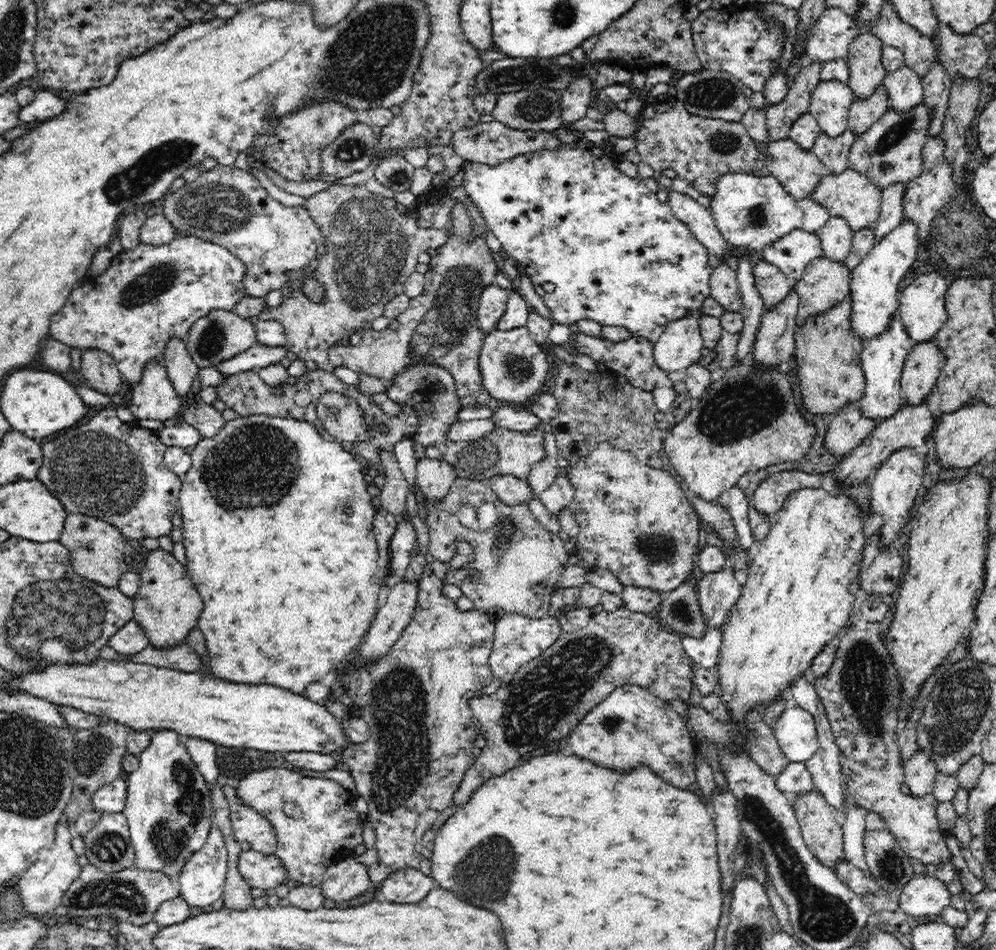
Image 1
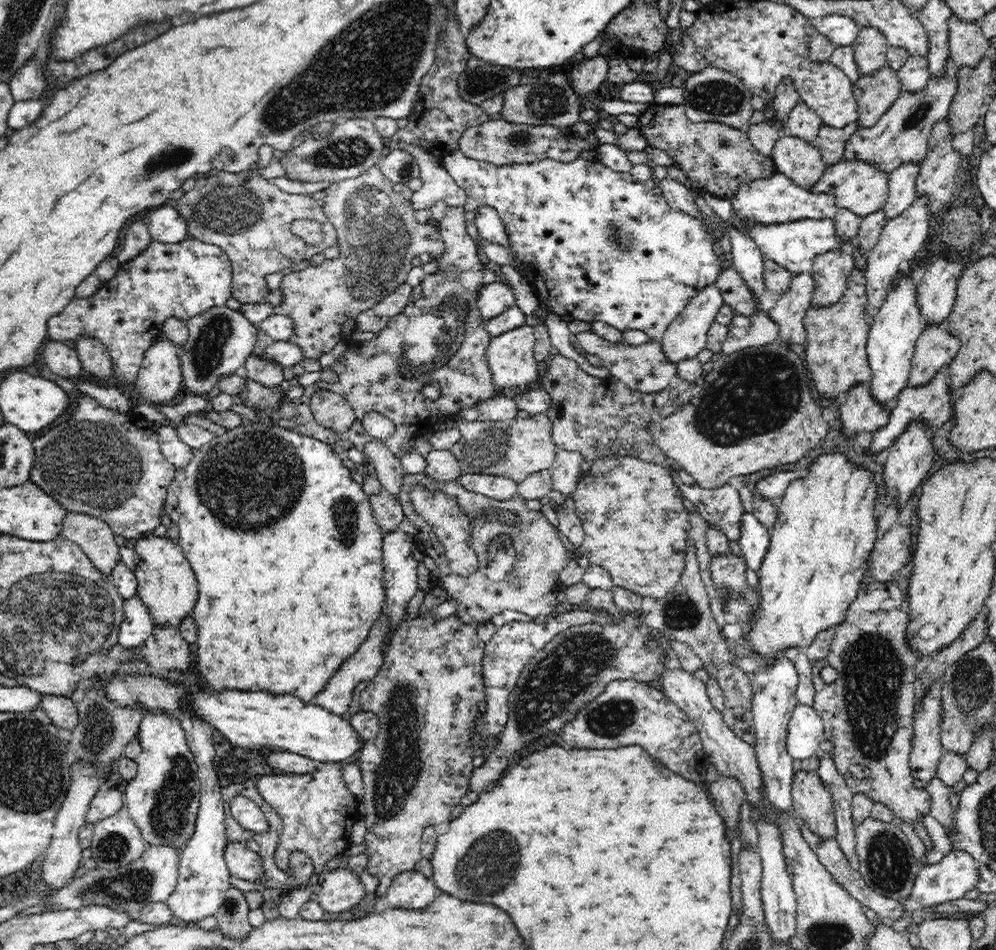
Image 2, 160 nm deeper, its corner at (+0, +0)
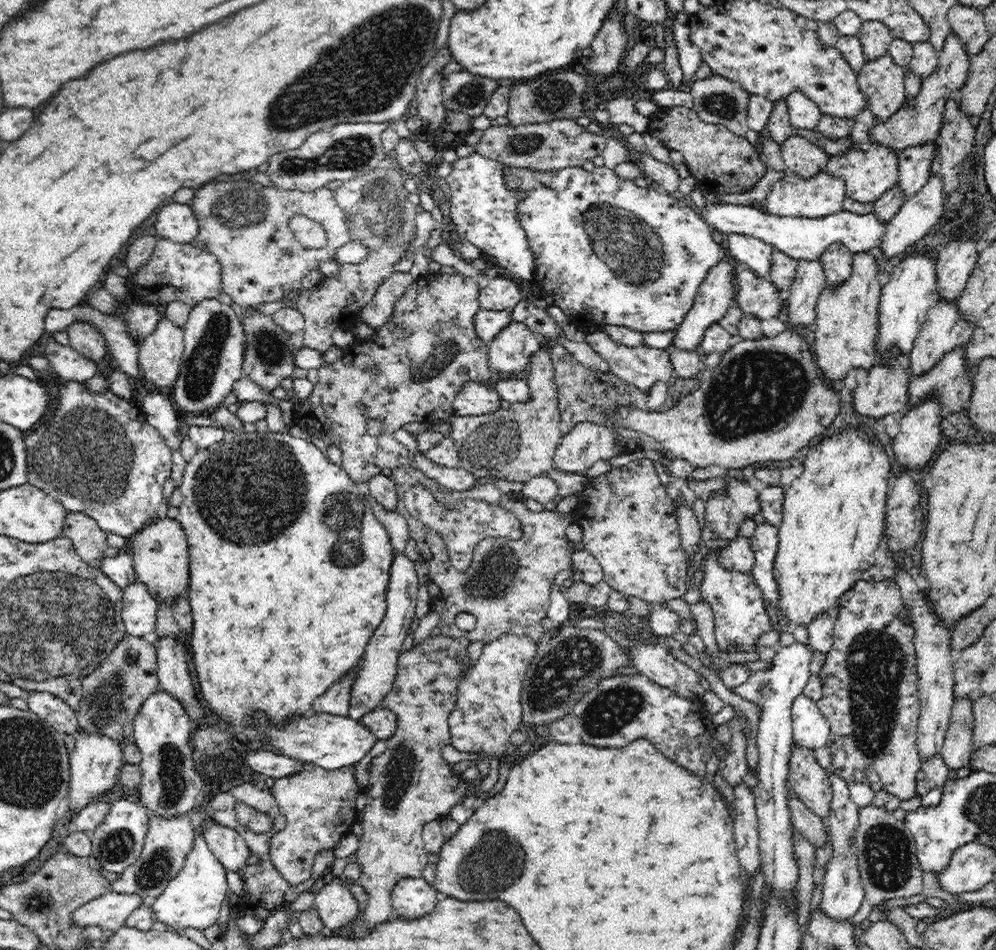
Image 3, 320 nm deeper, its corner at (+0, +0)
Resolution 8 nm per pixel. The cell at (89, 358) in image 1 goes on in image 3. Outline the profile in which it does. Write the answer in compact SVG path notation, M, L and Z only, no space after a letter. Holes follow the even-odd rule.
M84 321L72 324L65 330L68 333L69 345L90 361L98 362L107 354L107 342L104 335Z

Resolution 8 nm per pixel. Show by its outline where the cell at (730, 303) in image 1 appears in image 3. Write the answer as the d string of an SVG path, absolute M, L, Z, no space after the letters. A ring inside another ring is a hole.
M731 259L735 267L736 284L738 291L734 298L734 306L740 307L745 315L758 317L760 320L776 318L782 310L784 301L780 298L780 290L772 281L756 276L748 266Z

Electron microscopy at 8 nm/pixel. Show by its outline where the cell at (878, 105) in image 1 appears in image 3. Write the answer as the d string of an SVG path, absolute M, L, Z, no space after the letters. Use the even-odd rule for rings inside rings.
M886 55L866 62L857 74L858 87L866 95L866 106L880 122L888 121L903 106L905 102L905 68L898 66Z

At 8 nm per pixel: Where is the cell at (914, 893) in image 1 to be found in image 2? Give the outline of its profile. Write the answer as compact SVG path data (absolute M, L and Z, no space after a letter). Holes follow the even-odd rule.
M953 848L940 862L921 867L910 895L913 900L922 904L923 908L934 908L936 905L964 898L968 890L976 888L978 880L978 862L968 851Z

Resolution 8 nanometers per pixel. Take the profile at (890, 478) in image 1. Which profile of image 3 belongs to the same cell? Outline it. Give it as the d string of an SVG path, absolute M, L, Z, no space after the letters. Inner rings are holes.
M924 400L899 416L900 431L893 440L893 451L903 469L921 471L932 460L944 413L935 400Z

